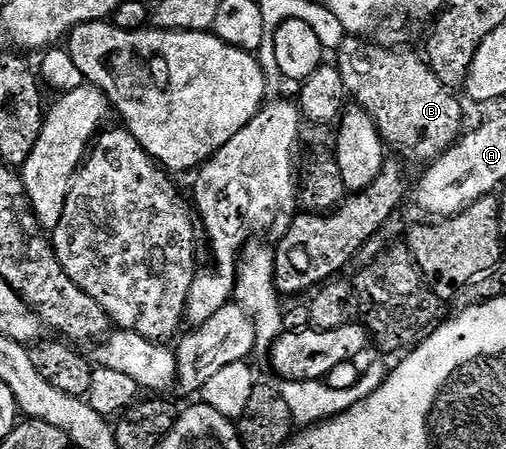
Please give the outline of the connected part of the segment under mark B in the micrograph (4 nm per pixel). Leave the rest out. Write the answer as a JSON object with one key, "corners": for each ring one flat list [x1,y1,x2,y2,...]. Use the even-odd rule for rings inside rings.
{"corners":[[348,34,334,52,334,63,342,74,342,82,346,82,349,97,374,118,385,145,392,147,393,144,406,159,437,160,460,139,465,127,464,108,456,101,457,93,438,82,434,70,421,53,419,56,416,52,407,52,404,46,389,46,383,42,371,44,363,35]]}

